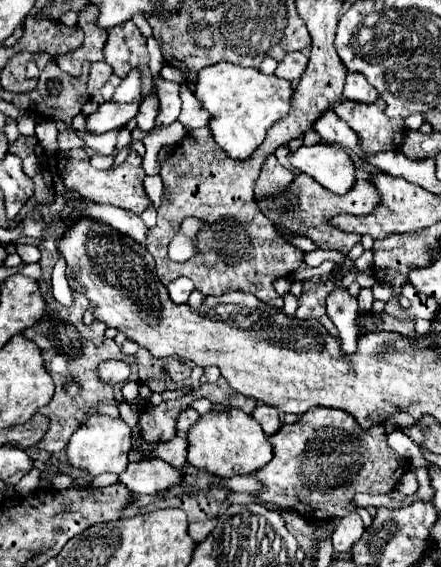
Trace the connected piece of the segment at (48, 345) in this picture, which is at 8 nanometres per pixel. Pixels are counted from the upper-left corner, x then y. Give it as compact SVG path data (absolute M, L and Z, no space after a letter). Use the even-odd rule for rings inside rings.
M46 235L46 239L42 239L40 253L42 253L42 259L40 259L42 277L40 277L38 285L40 285L44 301L48 303L48 309L46 309L46 315L38 323L34 323L34 327L28 327L24 331L24 337L34 341L36 345L38 345L38 337L40 337L40 349L42 349L46 369L52 375L52 379L56 381L54 399L46 407L40 409L40 413L50 419L48 433L36 447L44 449L48 453L60 453L68 445L68 439L72 437L72 433L86 421L86 417L96 413L98 403L108 403L108 401L116 399L115 385L102 383L102 379L98 377L98 365L106 359L116 357L118 345L110 343L108 349L104 347L104 341L108 341L104 337L104 331L106 331L104 323L100 323L100 321L94 321L92 325L82 323L82 315L88 309L88 299L84 295L74 293L74 305L72 307L62 307L52 297L50 273L52 273L56 259L58 259L56 241L54 241L52 235ZM44 255L48 255L48 257L44 257Z

